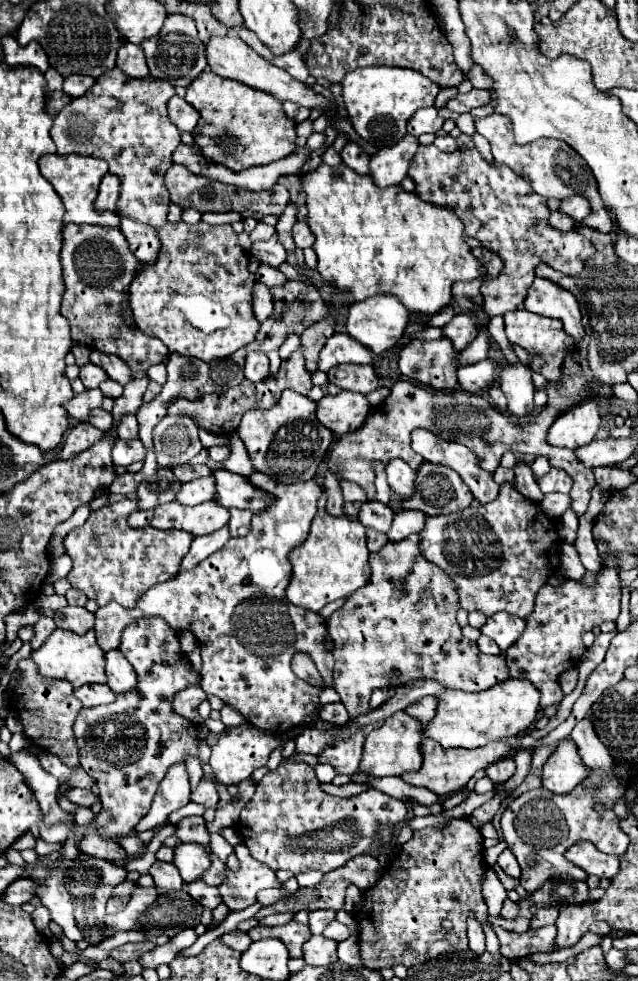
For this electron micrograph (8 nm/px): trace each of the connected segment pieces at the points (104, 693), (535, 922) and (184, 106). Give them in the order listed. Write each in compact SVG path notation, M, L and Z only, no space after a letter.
M84 685L74 689L74 695L82 701L84 707L96 707L96 705L108 705L116 699L112 689L108 685Z
M550 907L550 909L538 909L534 913L534 917L530 919L530 929L538 929L538 927L546 927L546 925L552 925L558 917L558 909Z
M178 95L168 101L168 117L178 127L178 131L192 131L200 119L198 111Z

